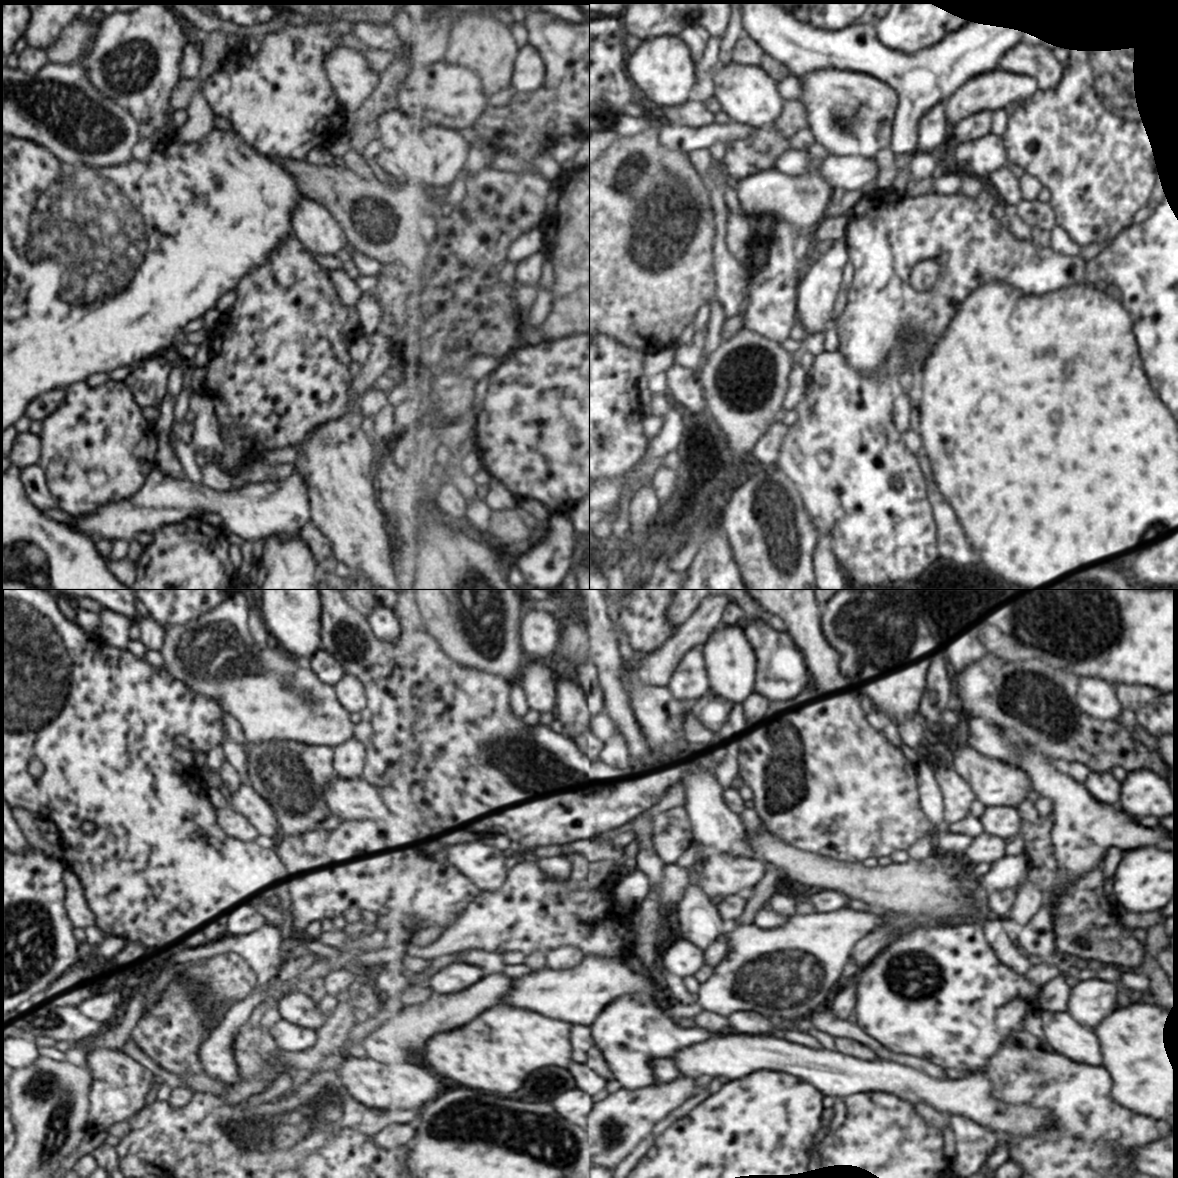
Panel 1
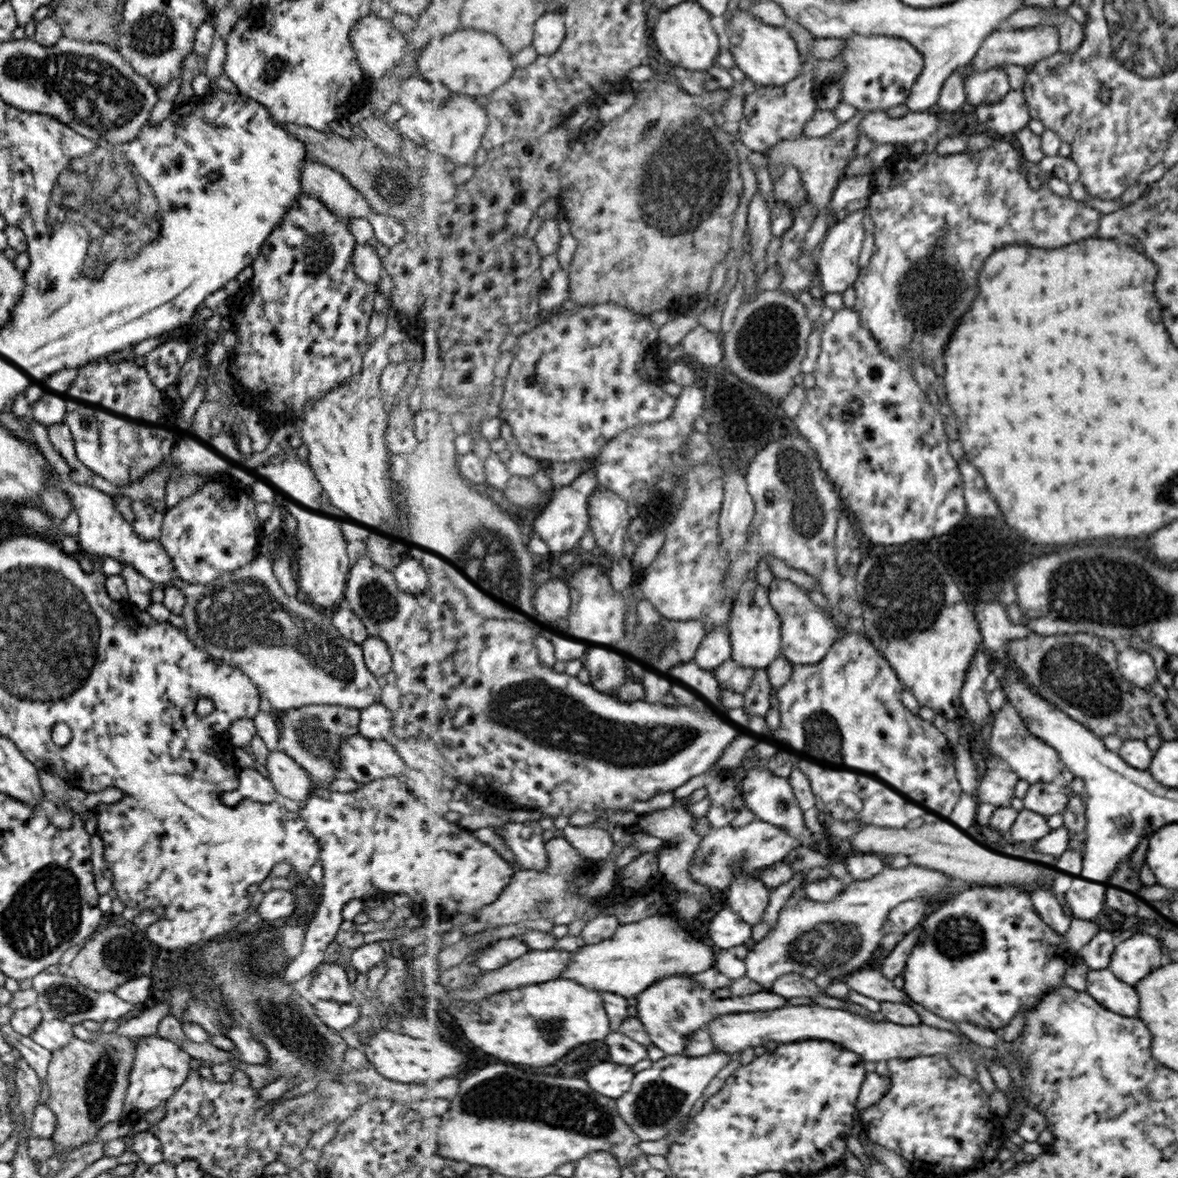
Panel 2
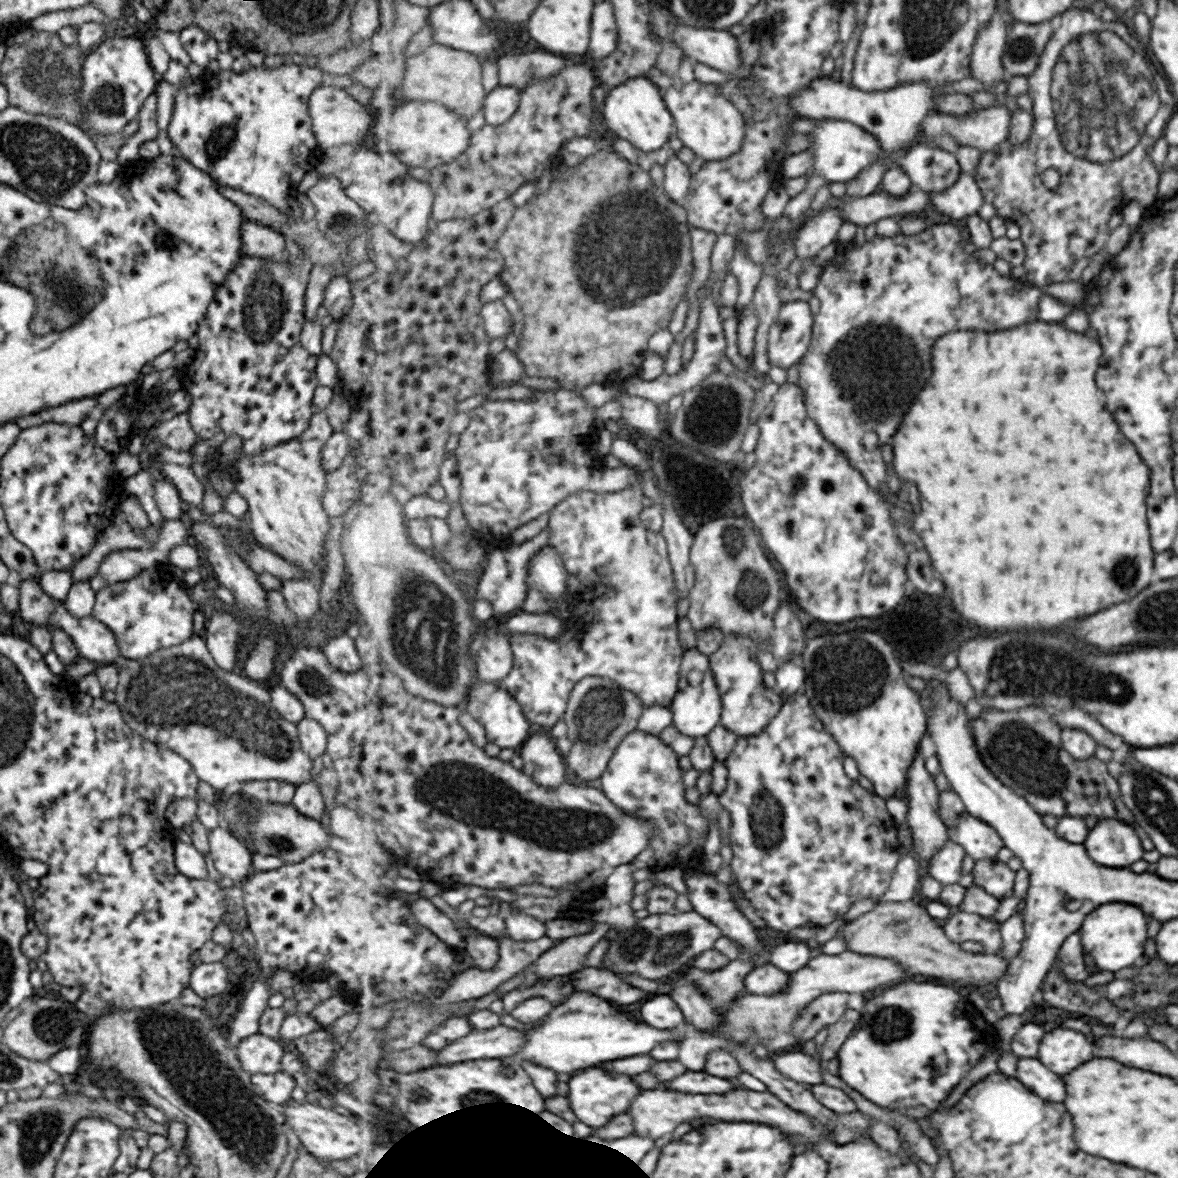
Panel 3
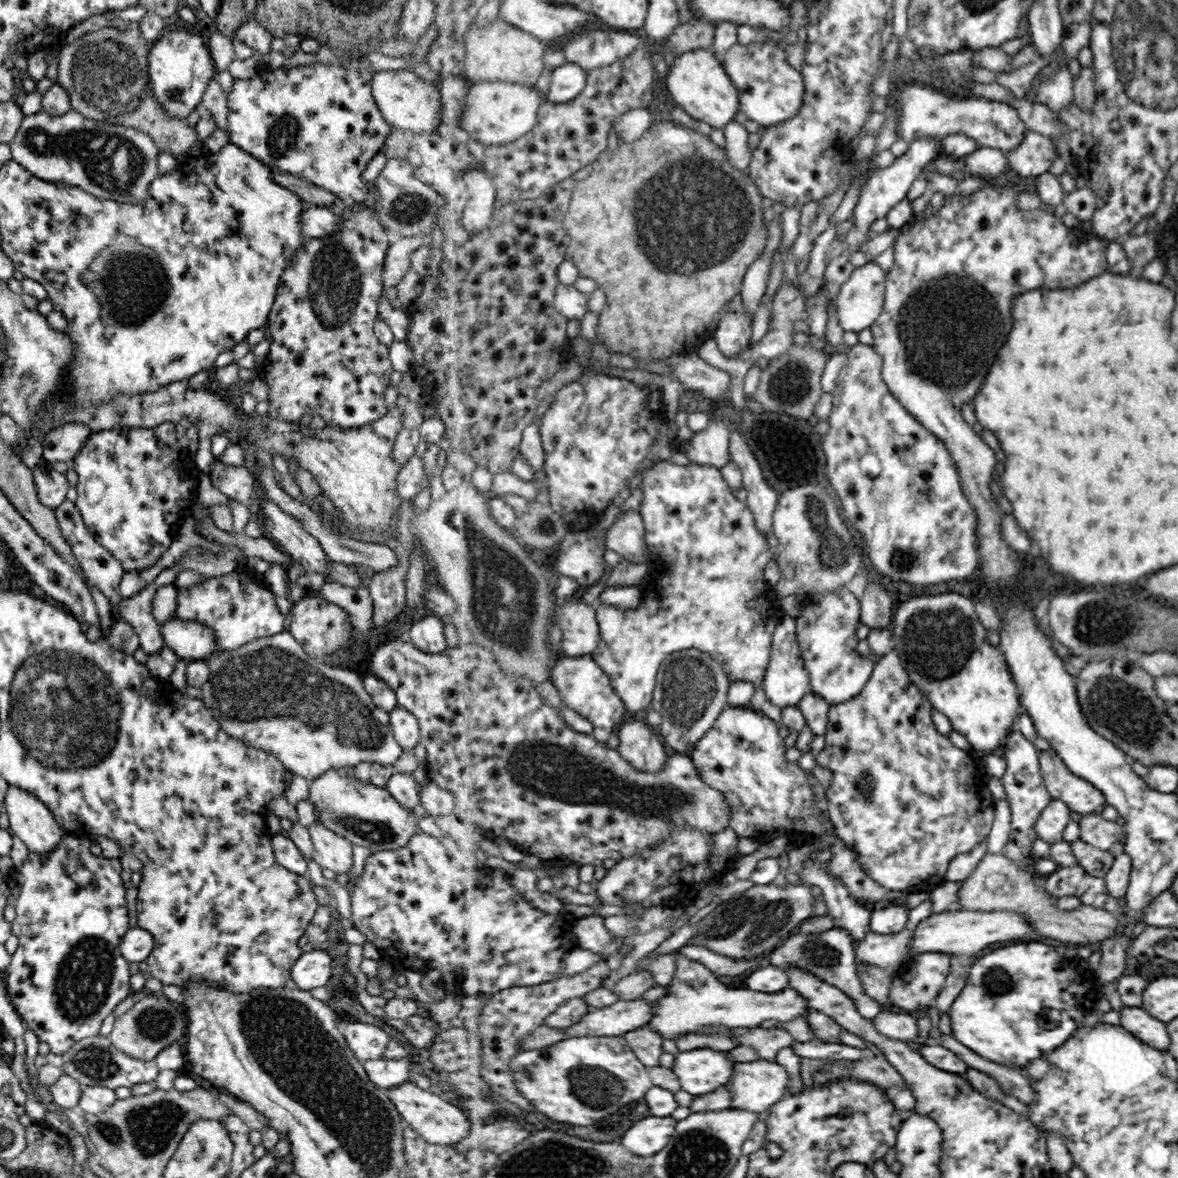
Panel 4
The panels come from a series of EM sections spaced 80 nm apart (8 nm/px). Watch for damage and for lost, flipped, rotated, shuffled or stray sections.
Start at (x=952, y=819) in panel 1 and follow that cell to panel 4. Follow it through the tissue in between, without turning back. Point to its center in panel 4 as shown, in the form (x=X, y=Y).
(x=1051, y=827)

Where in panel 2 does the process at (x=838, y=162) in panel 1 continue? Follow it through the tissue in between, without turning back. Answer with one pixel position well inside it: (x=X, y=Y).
(x=917, y=127)

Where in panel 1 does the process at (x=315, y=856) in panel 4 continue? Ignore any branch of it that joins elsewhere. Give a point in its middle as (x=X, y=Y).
(x=263, y=818)

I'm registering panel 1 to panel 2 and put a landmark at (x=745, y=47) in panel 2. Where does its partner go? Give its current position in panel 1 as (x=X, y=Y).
(x=724, y=84)

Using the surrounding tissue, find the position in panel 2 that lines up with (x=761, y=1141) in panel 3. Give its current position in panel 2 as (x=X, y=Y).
(x=828, y=1059)

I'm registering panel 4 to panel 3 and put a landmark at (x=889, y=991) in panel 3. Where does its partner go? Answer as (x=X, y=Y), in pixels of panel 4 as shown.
(x=994, y=949)

